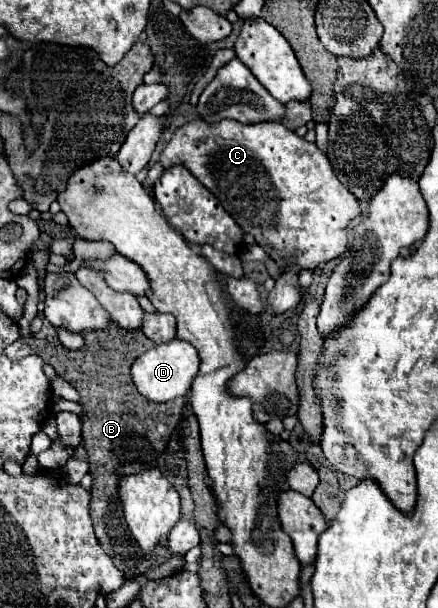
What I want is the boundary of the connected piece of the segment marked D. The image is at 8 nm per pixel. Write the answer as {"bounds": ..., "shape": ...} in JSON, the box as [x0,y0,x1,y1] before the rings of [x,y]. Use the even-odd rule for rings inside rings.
{"bounds":[130,338,200,402],"shape":[[[174,338],[170,342],[158,344],[158,346],[150,348],[148,352],[140,354],[134,360],[130,372],[132,372],[132,380],[138,388],[138,392],[142,396],[146,396],[148,400],[154,400],[154,402],[168,402],[176,396],[188,394],[190,384],[198,372],[198,366],[200,366],[200,358],[198,358],[198,352],[190,346],[190,342]]]}

